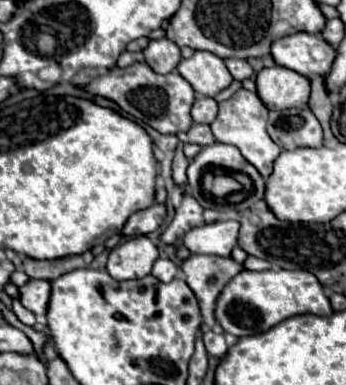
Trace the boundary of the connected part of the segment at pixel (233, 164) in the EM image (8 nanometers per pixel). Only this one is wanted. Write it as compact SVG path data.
M213 143L213 145L207 145L199 151L199 155L189 163L187 167L187 177L189 177L189 187L195 195L201 193L201 175L207 167L225 167L229 171L235 171L235 173L243 173L243 175L249 175L253 179L253 187L255 191L261 195L263 193L263 187L265 187L265 181L263 177L259 175L259 171L243 157L241 161L241 153L237 147L233 145L225 145L225 143Z

